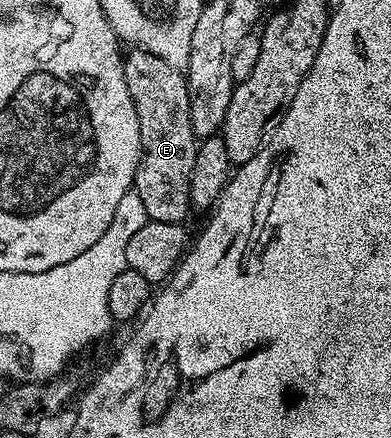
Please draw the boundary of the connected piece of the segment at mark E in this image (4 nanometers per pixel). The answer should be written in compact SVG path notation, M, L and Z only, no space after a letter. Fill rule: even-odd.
M137 47L125 54L122 62L124 79L128 83L128 95L136 107L140 123L140 159L132 186L140 195L144 211L151 221L182 223L192 213L190 180L192 163L196 163L198 141L192 131L190 114L190 89L186 85L185 72L173 69L160 55Z

